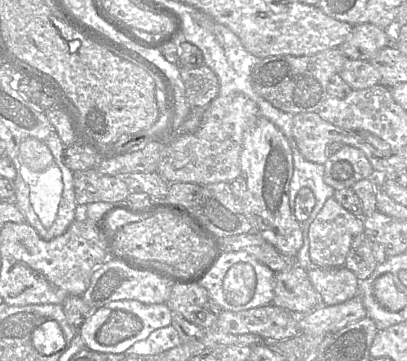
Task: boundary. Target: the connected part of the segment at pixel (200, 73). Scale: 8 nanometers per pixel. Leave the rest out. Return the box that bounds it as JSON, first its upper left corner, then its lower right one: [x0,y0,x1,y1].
[180,64,219,107]

